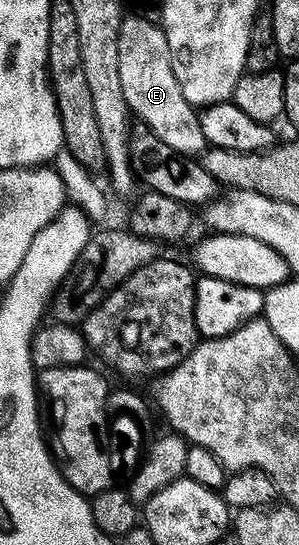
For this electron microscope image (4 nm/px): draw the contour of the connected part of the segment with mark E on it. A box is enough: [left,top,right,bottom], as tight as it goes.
[119,16,207,156]

